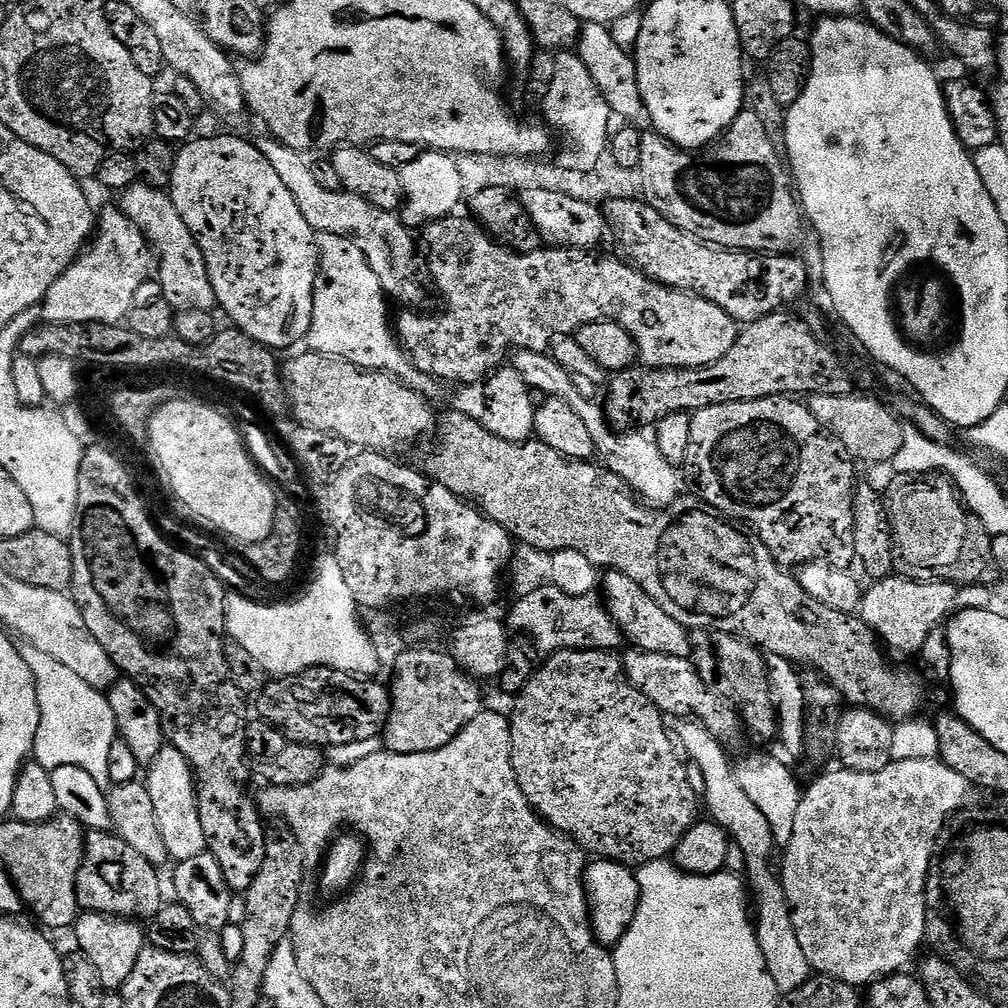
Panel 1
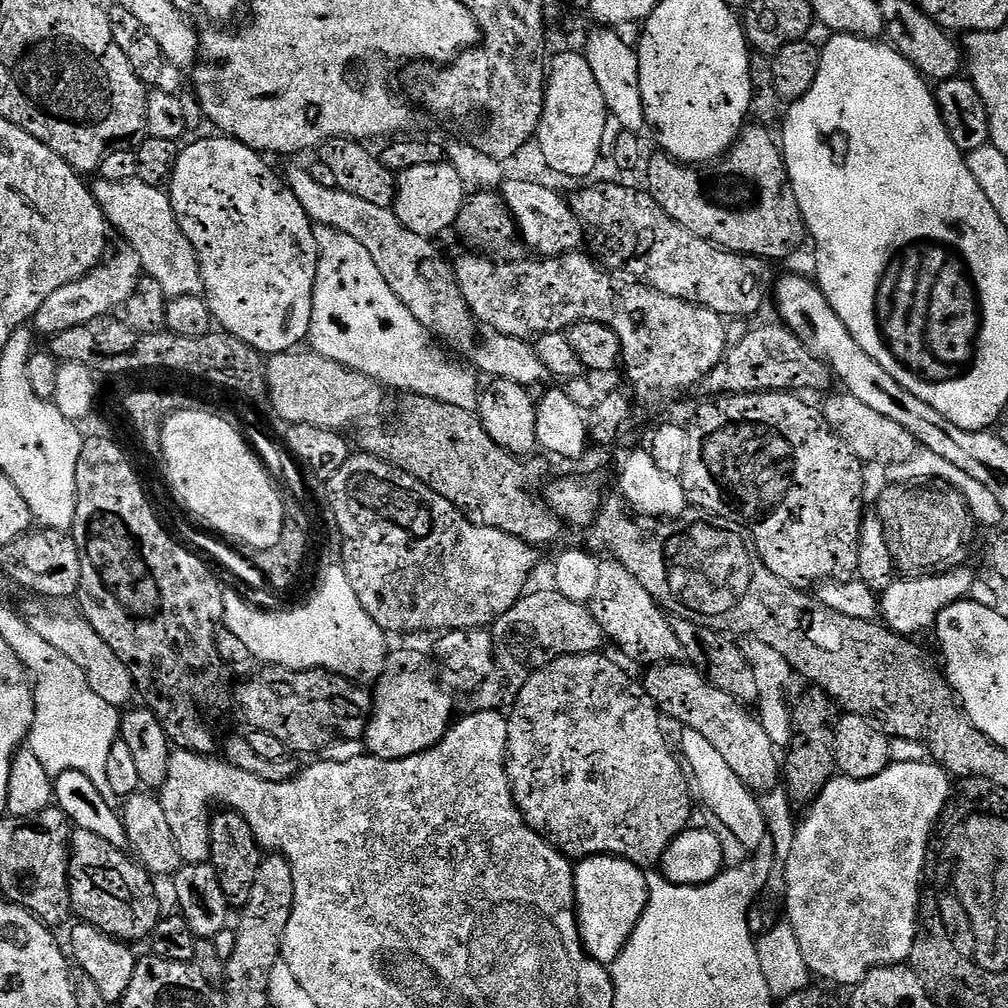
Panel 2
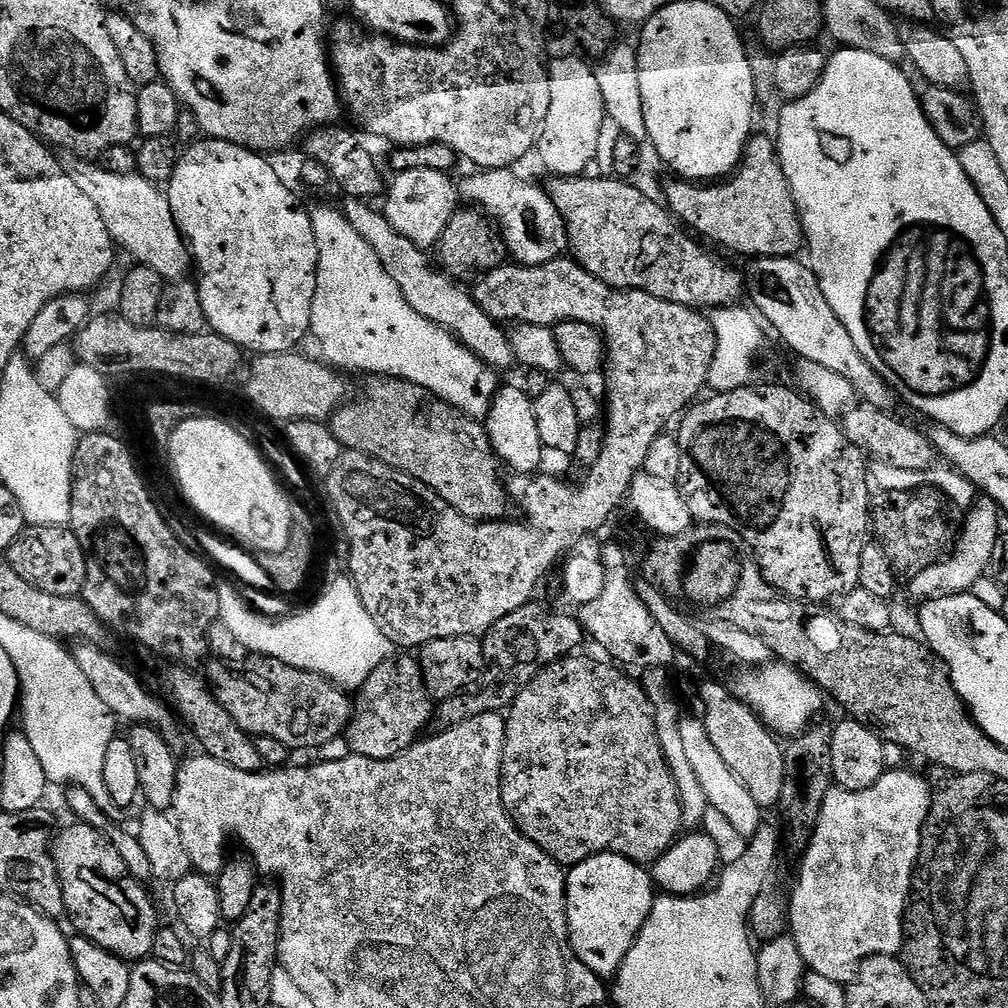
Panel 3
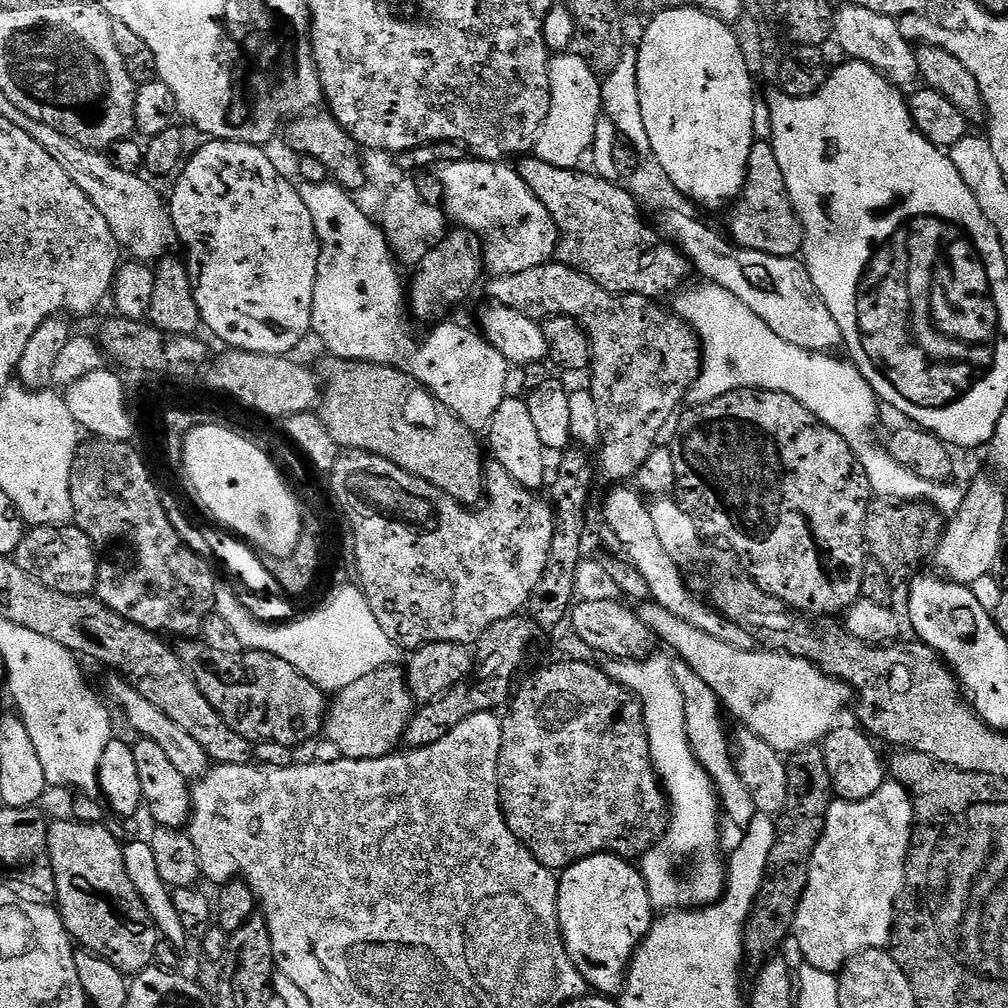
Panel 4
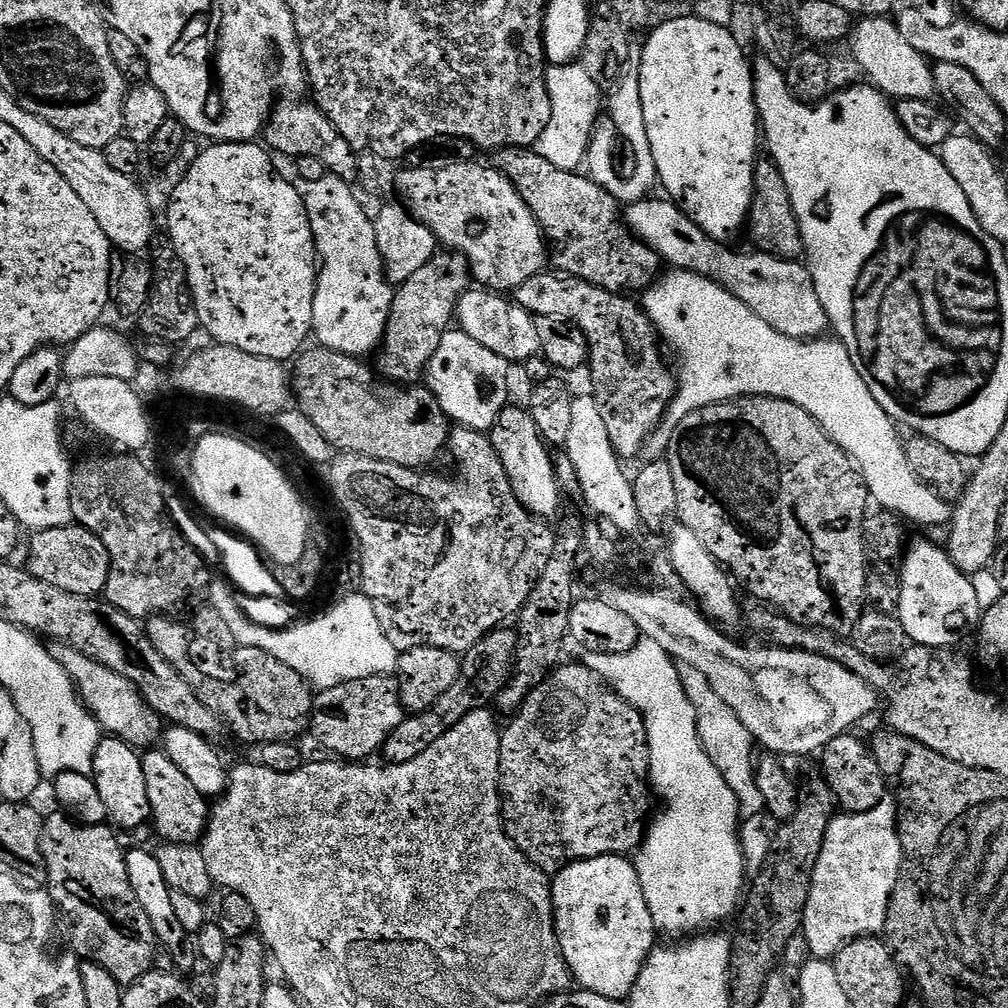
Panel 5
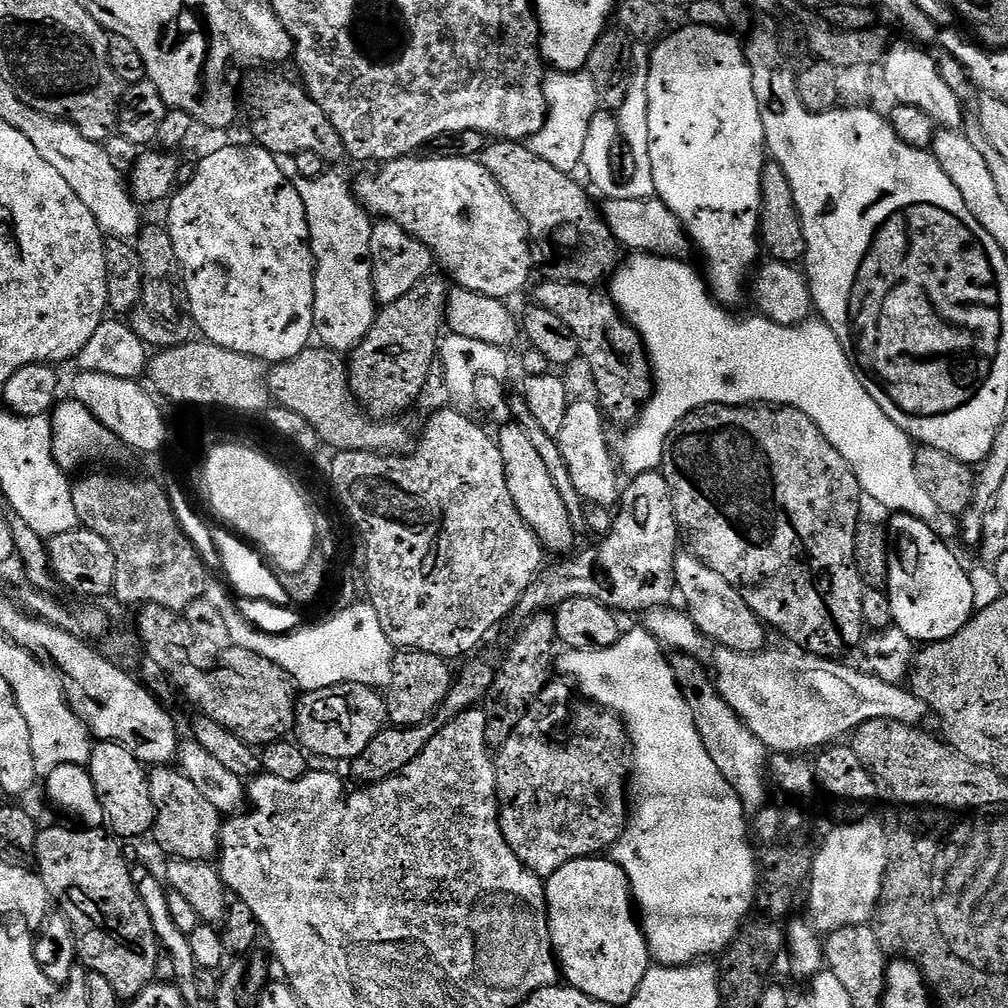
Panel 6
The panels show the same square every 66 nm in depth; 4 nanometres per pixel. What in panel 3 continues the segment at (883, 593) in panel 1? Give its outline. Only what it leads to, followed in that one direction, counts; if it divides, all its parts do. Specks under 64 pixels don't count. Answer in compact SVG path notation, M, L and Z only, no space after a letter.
M989 498L977 499L971 508L967 509L964 520L964 529L959 529L954 540L954 547L945 555L939 564L933 564L931 568L922 570L910 581L910 588L920 602L933 600L935 596L953 596L963 592L971 592L974 582L982 578L989 571L988 567L998 556L1001 547L1002 530L1000 519L1002 513L995 501Z

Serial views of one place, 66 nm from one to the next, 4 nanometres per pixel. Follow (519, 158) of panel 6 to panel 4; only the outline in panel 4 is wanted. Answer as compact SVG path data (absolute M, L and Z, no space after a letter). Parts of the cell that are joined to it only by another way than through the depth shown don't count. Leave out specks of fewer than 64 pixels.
M534 154L519 161L518 171L558 226L563 264L618 296L647 296L659 301L664 298L660 296L671 297L685 287L690 261L644 221L645 213L627 187L602 180L591 171L550 166Z

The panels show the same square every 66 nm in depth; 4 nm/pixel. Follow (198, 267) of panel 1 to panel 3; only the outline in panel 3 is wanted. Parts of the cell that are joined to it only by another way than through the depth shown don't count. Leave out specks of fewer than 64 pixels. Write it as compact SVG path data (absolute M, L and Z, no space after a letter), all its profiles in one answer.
M75 154L65 155L62 163L70 178L74 178L78 190L98 206L98 214L102 214L102 222L106 222L106 230L110 230L113 241L123 251L125 248L137 265L156 271L164 282L183 280L189 275L188 268L190 272L194 264L191 251L174 222L167 195L156 184L139 174L114 174L99 163Z

